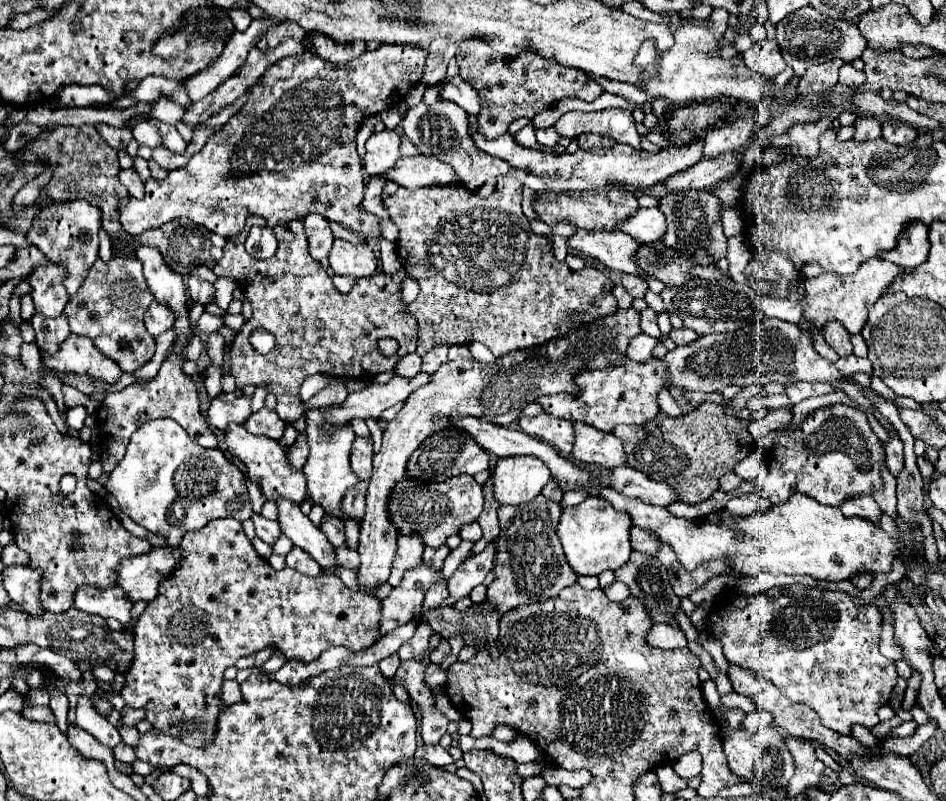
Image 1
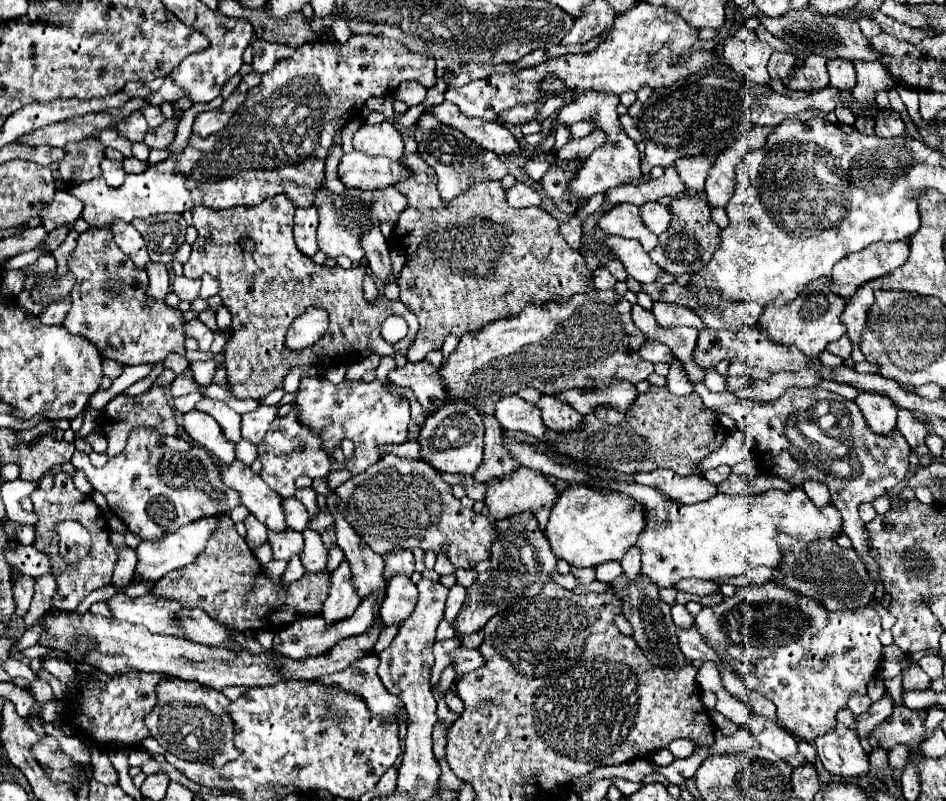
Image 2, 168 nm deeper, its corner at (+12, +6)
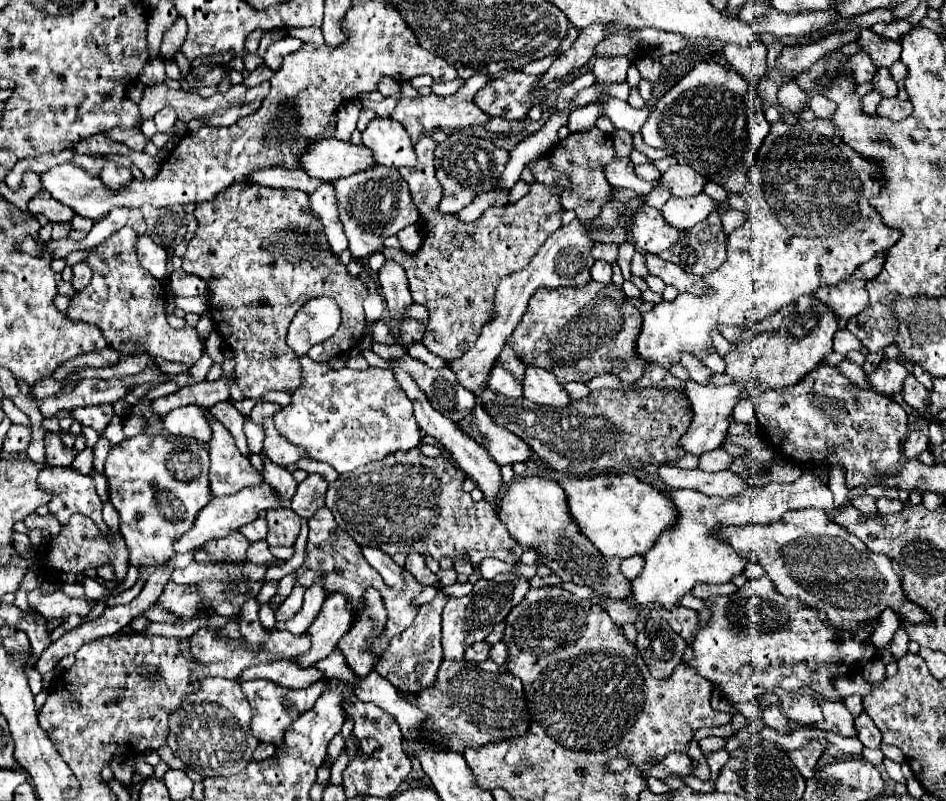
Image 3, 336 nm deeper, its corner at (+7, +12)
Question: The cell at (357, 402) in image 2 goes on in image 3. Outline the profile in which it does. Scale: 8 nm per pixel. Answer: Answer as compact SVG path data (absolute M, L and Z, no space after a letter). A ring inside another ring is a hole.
M301 356L303 378L295 394L291 396L291 404L273 414L275 428L283 438L291 444L305 448L305 456L323 464L329 464L339 474L351 472L359 466L365 466L375 460L383 460L387 454L399 450L411 450L421 442L417 422L413 416L413 406L407 394L403 394L401 386L395 382L395 376L387 368L367 370L351 370L351 368L329 368L327 362L315 362L309 356Z

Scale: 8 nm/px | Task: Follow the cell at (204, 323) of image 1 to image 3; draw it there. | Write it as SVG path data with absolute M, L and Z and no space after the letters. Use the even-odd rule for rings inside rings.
M127 226L113 232L105 244L91 250L87 262L93 268L93 280L71 300L67 316L71 320L95 324L103 332L107 346L123 356L153 354L193 366L203 356L205 342L191 326L183 326L181 330L169 326L165 318L165 288L157 278L151 278L143 266L139 266L135 238L135 230Z

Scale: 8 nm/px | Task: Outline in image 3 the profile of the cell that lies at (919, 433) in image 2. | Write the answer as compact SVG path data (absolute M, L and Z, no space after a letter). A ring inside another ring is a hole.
M913 430L907 434L905 442L903 442L903 454L905 458L917 458L923 450L929 448L929 438L925 432L919 432L919 430Z

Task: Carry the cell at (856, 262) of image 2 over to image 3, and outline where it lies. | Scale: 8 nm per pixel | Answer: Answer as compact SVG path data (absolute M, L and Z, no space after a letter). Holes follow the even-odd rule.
M875 254L875 258L859 266L859 270L855 270L849 276L849 280L839 282L835 286L819 288L815 298L823 302L837 316L837 320L843 320L839 324L845 326L849 318L857 316L863 310L863 306L867 306L869 296L865 292L865 284L867 280L875 278L881 272L883 262L885 262L885 254Z

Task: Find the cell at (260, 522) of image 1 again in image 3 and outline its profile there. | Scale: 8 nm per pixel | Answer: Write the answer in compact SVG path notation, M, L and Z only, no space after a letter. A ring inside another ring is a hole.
M255 518L253 522L245 524L239 528L239 532L249 540L249 542L257 542L257 540L265 540L267 534L267 522L261 518Z

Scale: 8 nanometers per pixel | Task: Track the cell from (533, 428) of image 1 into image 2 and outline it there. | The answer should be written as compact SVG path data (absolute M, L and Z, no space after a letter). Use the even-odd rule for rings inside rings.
M520 396L502 398L496 404L496 420L506 432L530 434L534 438L544 438L546 426L536 404L524 402Z

